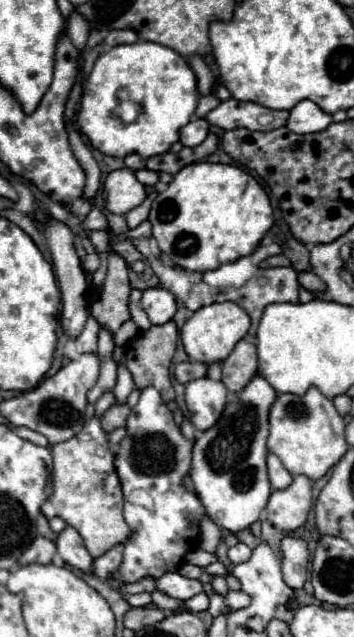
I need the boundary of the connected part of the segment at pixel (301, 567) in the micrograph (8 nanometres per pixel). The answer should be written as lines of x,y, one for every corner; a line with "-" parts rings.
286,535
280,543
282,551
282,575
288,587
302,589
308,577
308,543
300,537

